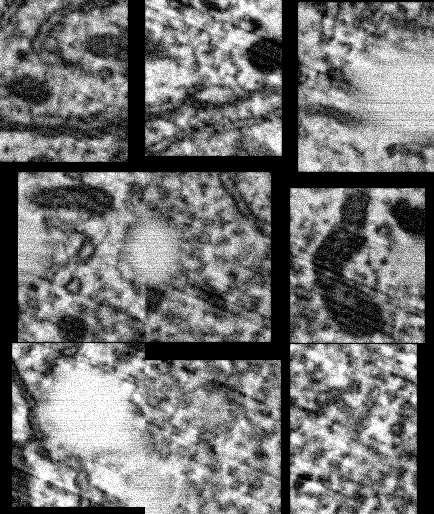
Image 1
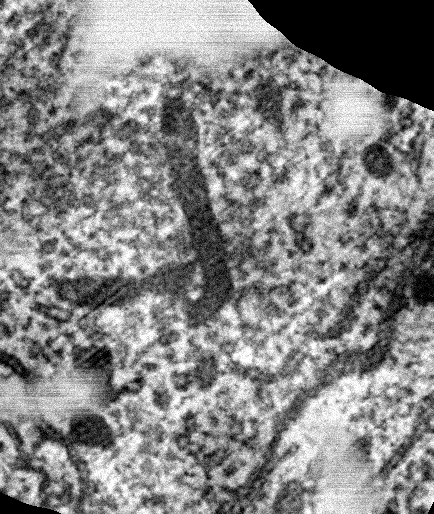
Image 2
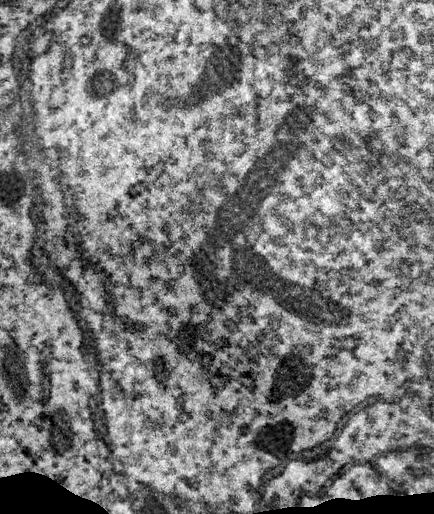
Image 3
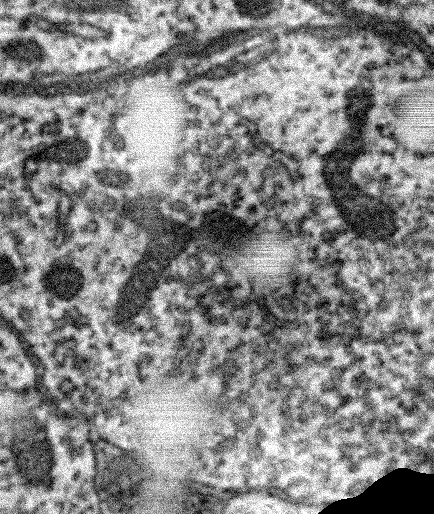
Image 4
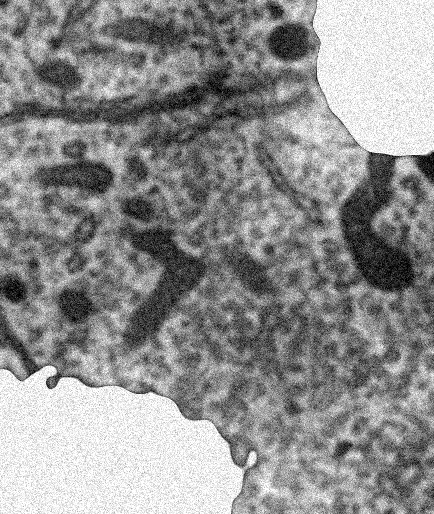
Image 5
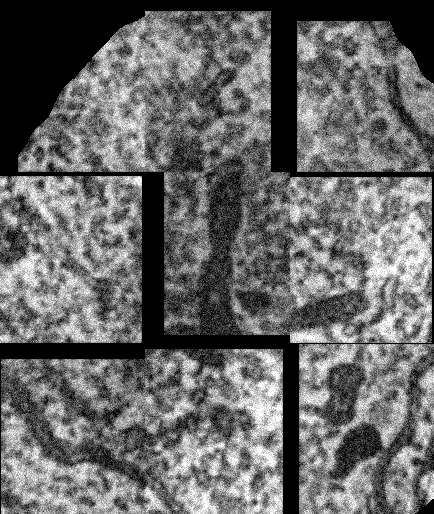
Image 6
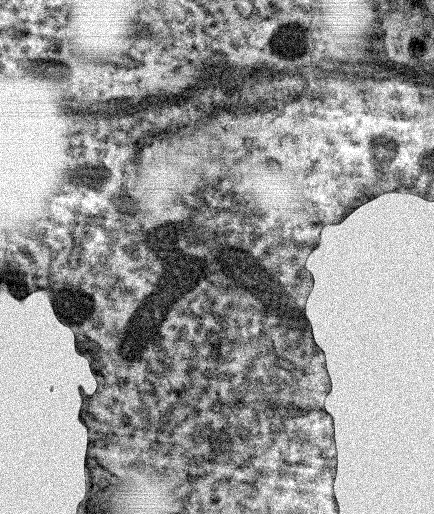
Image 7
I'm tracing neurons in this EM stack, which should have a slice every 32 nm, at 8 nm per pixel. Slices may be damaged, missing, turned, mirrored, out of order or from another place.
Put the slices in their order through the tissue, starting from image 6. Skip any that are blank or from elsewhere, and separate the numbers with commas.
6, 2, 3, 7, 4, 5, 1

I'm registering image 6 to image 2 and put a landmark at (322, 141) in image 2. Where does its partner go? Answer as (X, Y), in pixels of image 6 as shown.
(63, 213)

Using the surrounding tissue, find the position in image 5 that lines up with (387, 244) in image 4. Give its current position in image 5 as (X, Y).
(400, 296)

